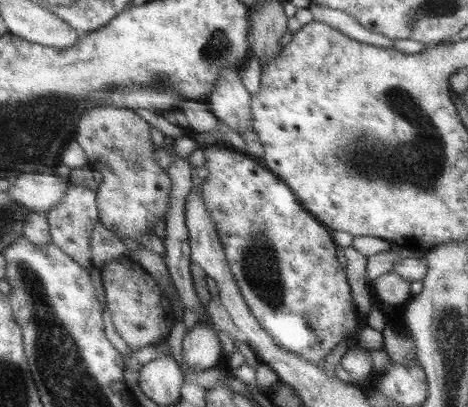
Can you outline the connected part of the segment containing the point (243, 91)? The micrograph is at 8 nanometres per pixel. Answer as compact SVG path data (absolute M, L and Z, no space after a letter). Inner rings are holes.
M226 67L217 78L207 103L218 119L241 134L246 129L253 130L251 100L252 95L241 82L239 69Z

